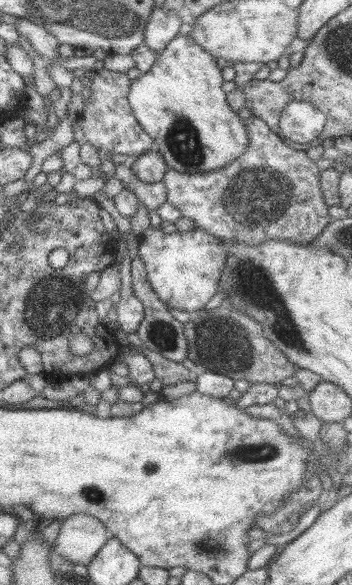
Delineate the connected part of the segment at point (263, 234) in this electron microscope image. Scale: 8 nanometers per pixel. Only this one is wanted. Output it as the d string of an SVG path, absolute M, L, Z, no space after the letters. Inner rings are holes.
M252 115L244 124L248 133L246 152L228 166L194 175L181 174L172 169L165 173L161 182L167 191L167 202L178 208L184 218L194 220L198 229L227 243L252 246L268 239L288 239L300 244L316 240L332 219L320 189L322 171L306 155L306 151L298 151L286 145L279 133L272 131L265 120Z

